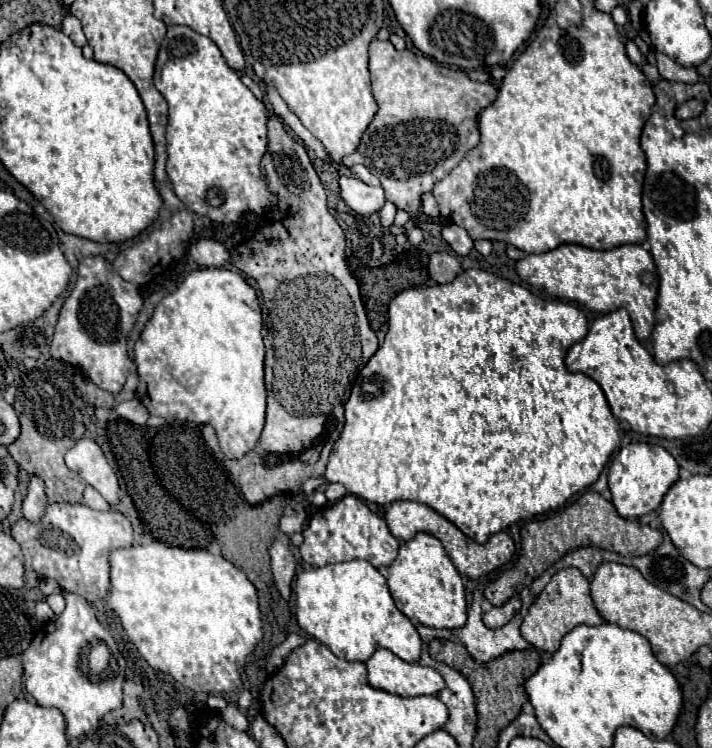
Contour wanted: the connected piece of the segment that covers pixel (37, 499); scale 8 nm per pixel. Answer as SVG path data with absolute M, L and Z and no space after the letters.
M31 476L27 484L27 494L23 498L23 516L27 520L39 520L45 506L47 506L45 484L39 476Z

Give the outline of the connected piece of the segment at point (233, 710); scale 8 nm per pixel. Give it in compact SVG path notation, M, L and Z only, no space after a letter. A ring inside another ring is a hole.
M229 704L223 712L223 718L227 720L227 724L231 724L233 728L237 730L243 730L243 732L249 732L249 722L247 722L247 716L239 712L239 708L235 704Z

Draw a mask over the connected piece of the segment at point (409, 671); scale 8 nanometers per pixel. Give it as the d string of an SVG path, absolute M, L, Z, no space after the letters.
M379 648L367 662L367 680L373 688L397 694L397 696L421 696L437 694L445 688L441 674L429 666L417 662L409 664L395 656L391 650Z

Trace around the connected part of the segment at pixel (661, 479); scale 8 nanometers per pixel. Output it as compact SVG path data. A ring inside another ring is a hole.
M631 442L611 460L609 466L611 502L621 518L639 518L659 508L665 492L677 478L679 464L665 448L646 442ZM621 458L625 458L625 462Z

